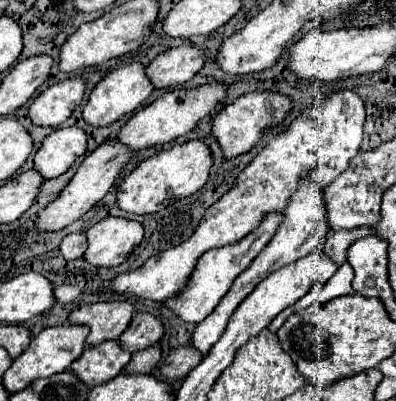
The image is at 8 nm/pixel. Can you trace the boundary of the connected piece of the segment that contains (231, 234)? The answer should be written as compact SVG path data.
M344 90L332 94L320 106L310 106L304 111L288 126L286 132L272 138L266 148L260 150L252 164L240 172L232 190L206 210L206 216L190 240L152 256L138 270L118 274L110 282L112 290L118 294L132 294L158 302L176 298L186 288L186 282L190 280L190 274L194 272L194 266L204 252L214 250L216 246L240 242L240 238L250 234L250 230L254 230L254 226L258 226L258 222L262 222L270 210L286 210L290 194L294 194L298 184L314 170L317 171L322 188L334 182L346 170L346 166L350 166L350 160L360 150L366 116L364 104L352 90Z

